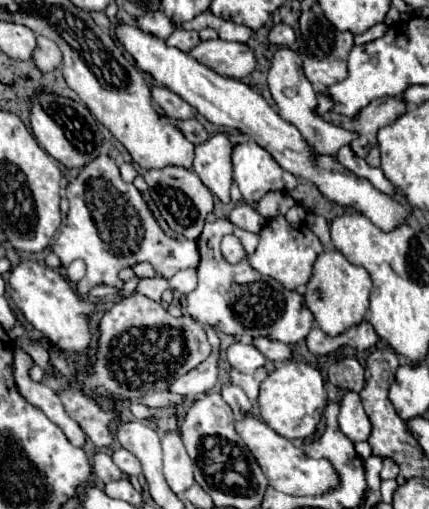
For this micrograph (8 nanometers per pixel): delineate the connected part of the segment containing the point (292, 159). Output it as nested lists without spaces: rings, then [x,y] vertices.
[[[119,22],[115,28],[115,34],[117,34],[117,40],[125,46],[125,50],[135,58],[137,68],[143,70],[145,74],[149,74],[157,84],[163,84],[171,92],[179,94],[187,104],[191,104],[209,122],[213,122],[217,126],[225,126],[225,128],[237,128],[243,134],[247,134],[249,138],[253,138],[259,146],[263,146],[277,160],[277,164],[281,168],[289,170],[295,176],[311,180],[313,184],[317,184],[317,188],[329,200],[333,200],[341,206],[357,206],[357,210],[361,214],[369,216],[369,220],[373,220],[373,224],[377,224],[377,228],[381,228],[385,232],[393,230],[401,222],[407,222],[407,218],[409,218],[407,208],[397,204],[393,198],[377,192],[367,180],[353,176],[353,172],[343,168],[335,158],[315,156],[309,150],[303,136],[299,134],[299,130],[293,124],[285,122],[265,102],[265,98],[261,94],[253,92],[241,80],[219,76],[211,68],[205,68],[201,62],[193,60],[189,54],[181,52],[179,48],[169,48],[165,44],[165,40],[161,40],[149,32],[143,32],[137,26]]]

